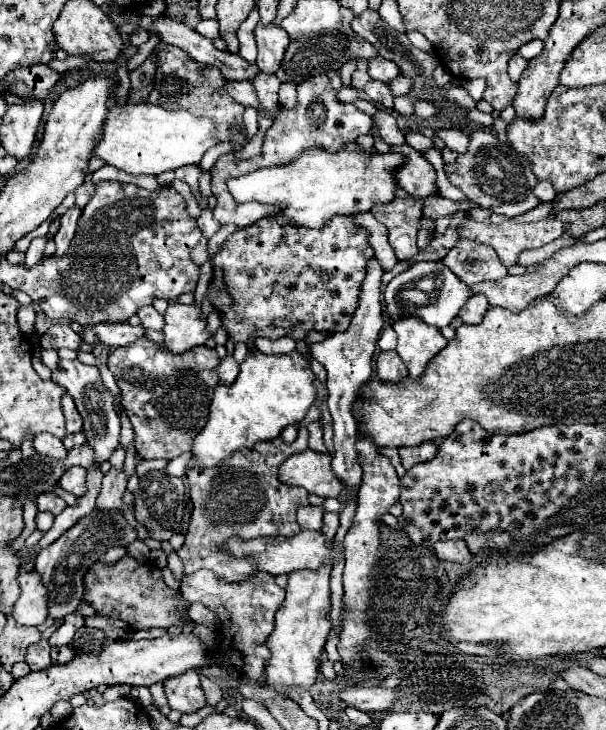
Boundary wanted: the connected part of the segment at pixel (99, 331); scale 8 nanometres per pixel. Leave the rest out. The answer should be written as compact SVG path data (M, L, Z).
M121 322L121 324L97 324L93 326L97 338L111 346L111 348L117 348L117 346L127 346L135 340L139 340L141 336L145 336L145 328L139 324L139 326L131 326L129 322Z

